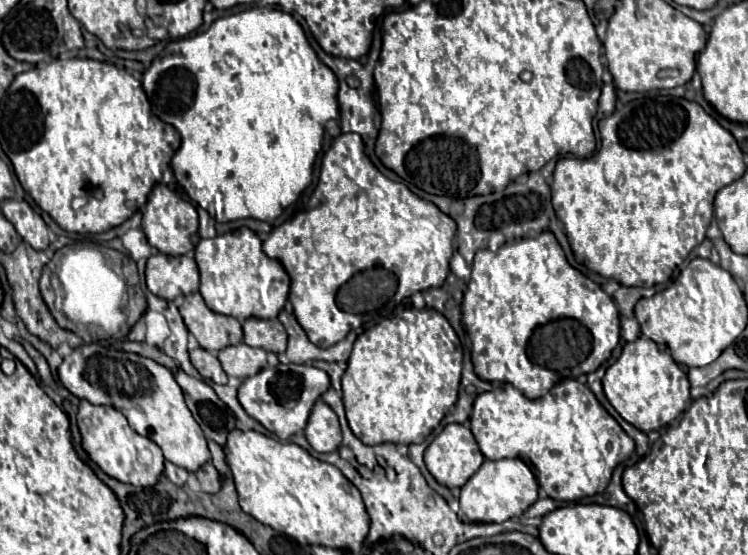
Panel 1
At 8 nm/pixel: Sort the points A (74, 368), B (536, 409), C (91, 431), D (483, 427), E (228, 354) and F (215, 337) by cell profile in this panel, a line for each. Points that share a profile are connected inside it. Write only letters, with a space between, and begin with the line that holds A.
A
B D
C
E
F

